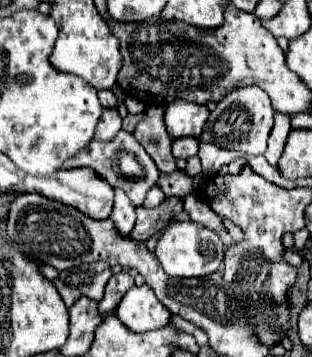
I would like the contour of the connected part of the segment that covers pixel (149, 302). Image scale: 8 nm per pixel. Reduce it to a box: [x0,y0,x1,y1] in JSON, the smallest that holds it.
[115,284,171,332]

